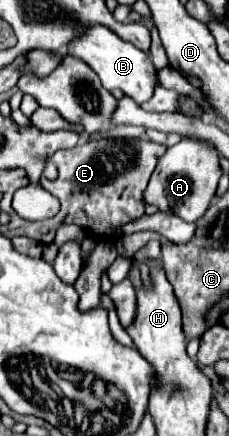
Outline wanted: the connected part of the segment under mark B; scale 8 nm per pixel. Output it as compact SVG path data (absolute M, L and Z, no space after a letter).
M105 26L89 28L89 32L77 40L73 40L67 46L67 50L69 50L69 54L85 60L97 72L103 88L107 88L107 90L119 88L125 96L133 98L137 104L143 104L153 96L155 86L157 86L157 70L155 70L153 62L149 60L149 54L135 48L133 44L121 40L109 28L105 28Z

